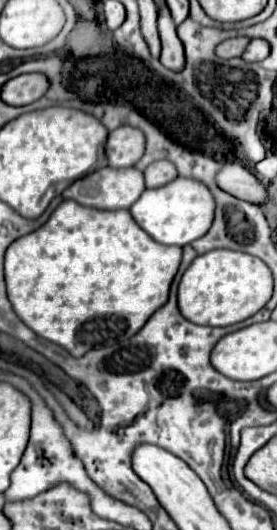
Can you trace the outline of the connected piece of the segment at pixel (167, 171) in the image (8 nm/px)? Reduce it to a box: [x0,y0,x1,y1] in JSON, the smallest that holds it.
[144,161,178,189]

